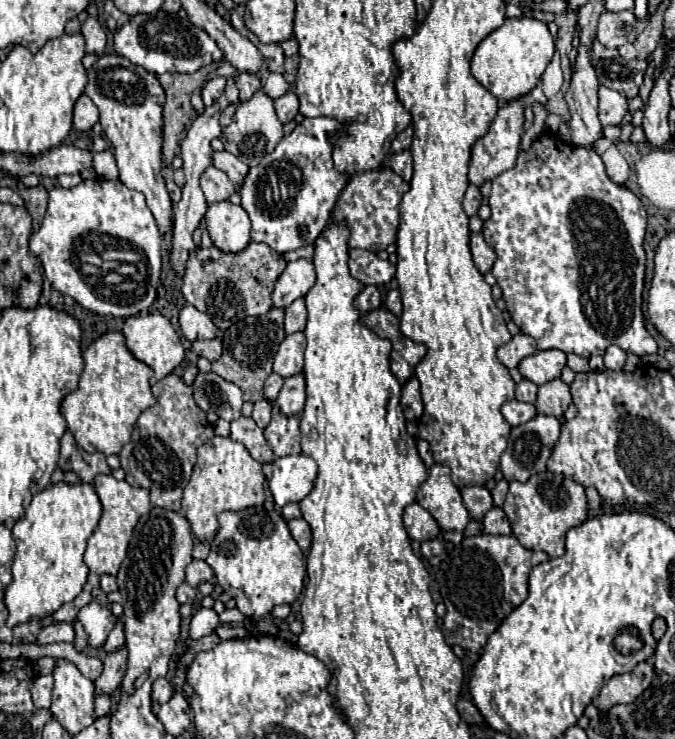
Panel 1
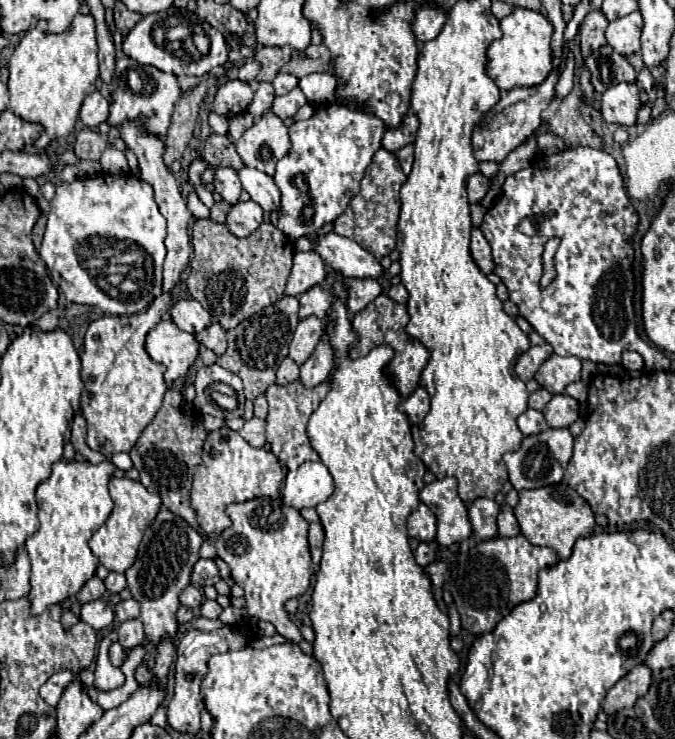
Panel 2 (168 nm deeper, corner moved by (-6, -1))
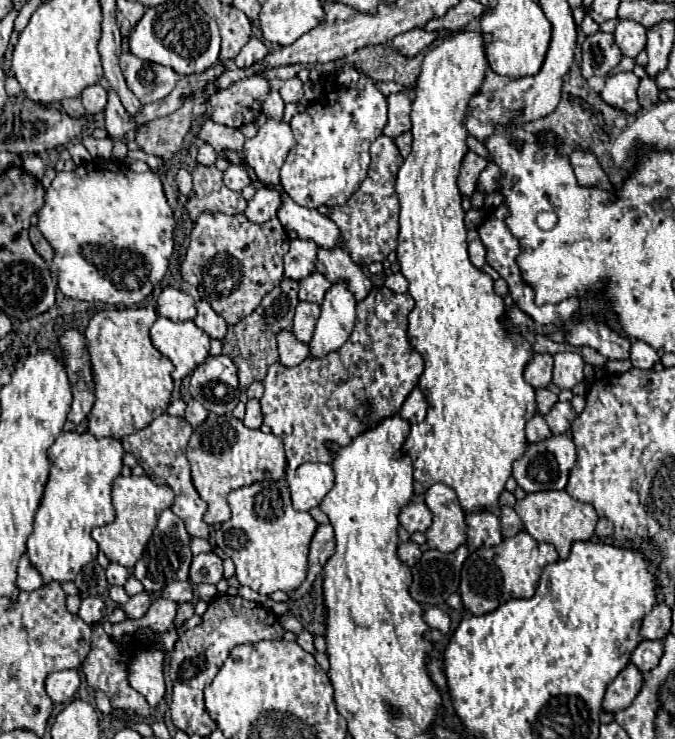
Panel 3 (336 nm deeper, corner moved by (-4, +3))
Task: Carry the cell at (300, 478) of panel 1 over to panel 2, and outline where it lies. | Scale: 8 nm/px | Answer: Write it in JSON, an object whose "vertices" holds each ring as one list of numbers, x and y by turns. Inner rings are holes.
{"vertices":[[303,462,295,472,287,474,283,500,297,510,315,508,325,502,333,490,335,482,323,462]]}

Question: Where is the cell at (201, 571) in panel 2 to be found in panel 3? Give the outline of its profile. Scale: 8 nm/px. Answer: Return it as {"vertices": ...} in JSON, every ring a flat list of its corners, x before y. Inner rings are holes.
{"vertices":[[209,552,209,554,193,556,191,568,189,568,189,580,195,586,201,582,217,584,221,578,223,578,223,564,221,564,221,558,217,554]]}

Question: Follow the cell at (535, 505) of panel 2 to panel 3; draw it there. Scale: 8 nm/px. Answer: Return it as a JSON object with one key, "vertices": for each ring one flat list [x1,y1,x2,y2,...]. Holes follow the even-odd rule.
{"vertices":[[543,490,527,494,523,500,517,500,515,512,523,520,523,526,531,538,537,542,549,542,557,548,559,558,567,558,571,544,577,540,591,540,597,524,597,514,591,504,571,498,565,490]]}

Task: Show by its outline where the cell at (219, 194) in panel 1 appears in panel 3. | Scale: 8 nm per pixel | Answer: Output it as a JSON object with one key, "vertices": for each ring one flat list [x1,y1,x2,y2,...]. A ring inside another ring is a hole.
{"vertices":[[229,166,225,172,223,172,223,182,229,190,235,190,235,192,241,192,245,186,249,186,251,178,247,176,247,172,241,168,241,166]]}

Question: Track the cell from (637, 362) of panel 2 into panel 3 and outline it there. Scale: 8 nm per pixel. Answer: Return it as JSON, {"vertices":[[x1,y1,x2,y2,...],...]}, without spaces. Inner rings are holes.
{"vertices":[[633,342,629,360,635,368,653,368,659,362,659,352,645,342]]}

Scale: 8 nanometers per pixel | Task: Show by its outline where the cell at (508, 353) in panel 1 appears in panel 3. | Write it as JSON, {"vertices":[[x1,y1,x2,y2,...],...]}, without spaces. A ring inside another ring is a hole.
{"vertices":[[549,352,533,354,531,362,525,368,525,380,533,388,545,388,551,382,551,370,553,370,553,356]]}

